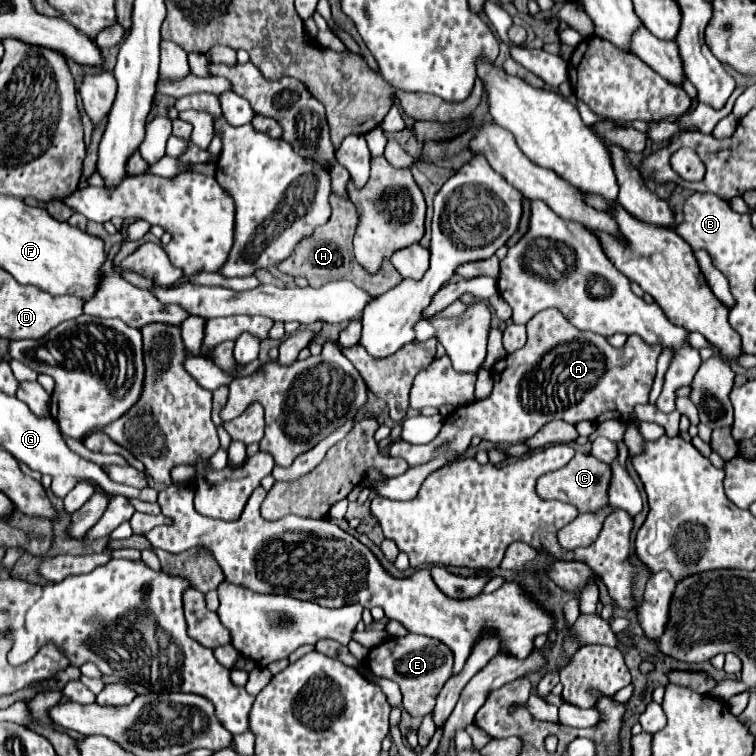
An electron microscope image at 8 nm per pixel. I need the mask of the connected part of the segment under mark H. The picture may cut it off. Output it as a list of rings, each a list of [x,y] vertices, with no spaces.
[[[331,192],[331,210],[333,212],[331,212],[329,222],[319,226],[311,236],[303,238],[295,246],[295,252],[291,252],[291,256],[287,260],[277,264],[277,270],[283,274],[289,274],[293,278],[297,278],[297,276],[307,278],[309,286],[313,286],[313,288],[321,288],[323,284],[333,282],[333,280],[351,280],[355,286],[367,290],[373,296],[381,296],[387,290],[395,288],[403,278],[399,276],[399,272],[393,268],[391,262],[385,262],[379,274],[369,276],[355,260],[351,242],[353,242],[353,234],[355,234],[355,228],[359,222],[359,214],[357,214],[357,208],[351,204],[351,200],[335,196],[335,192]]]

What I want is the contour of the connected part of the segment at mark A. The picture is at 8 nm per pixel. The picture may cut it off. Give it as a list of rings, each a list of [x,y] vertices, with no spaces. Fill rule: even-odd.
[[[555,308],[543,310],[527,322],[527,344],[513,354],[507,354],[503,358],[503,362],[493,366],[495,384],[493,384],[493,392],[489,398],[459,406],[449,418],[445,418],[441,432],[429,444],[415,446],[405,440],[397,440],[397,442],[389,444],[389,454],[407,460],[409,466],[419,466],[419,464],[425,464],[425,462],[437,458],[439,454],[443,454],[443,450],[465,452],[467,446],[471,444],[473,436],[479,436],[493,444],[521,444],[521,442],[529,440],[533,434],[537,434],[539,428],[543,428],[543,424],[557,420],[557,418],[565,420],[569,424],[577,424],[581,420],[589,420],[593,424],[601,424],[611,418],[621,420],[627,424],[625,446],[629,448],[629,454],[631,456],[639,454],[643,450],[643,438],[637,430],[639,420],[633,416],[633,406],[647,404],[649,390],[651,390],[651,384],[653,384],[655,372],[657,372],[659,354],[661,354],[661,346],[651,346],[635,334],[631,334],[627,338],[623,348],[615,348],[607,342],[607,338],[603,338],[595,332],[583,332],[583,330],[571,326],[559,310],[555,310]]]

